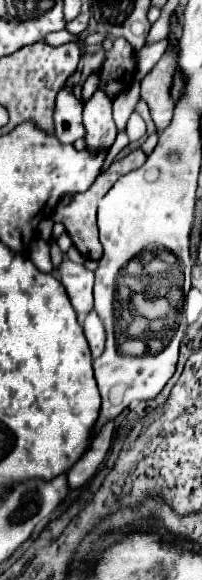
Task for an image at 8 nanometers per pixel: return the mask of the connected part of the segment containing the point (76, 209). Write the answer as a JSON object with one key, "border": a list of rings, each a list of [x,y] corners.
{"border":[[[141,148],[133,150],[131,154],[127,154],[127,156],[121,158],[121,160],[115,160],[115,162],[109,166],[109,170],[107,170],[105,174],[101,174],[87,192],[77,194],[67,206],[57,206],[57,210],[53,212],[51,218],[53,218],[55,222],[63,222],[63,224],[65,224],[67,234],[71,236],[73,244],[77,246],[77,250],[79,250],[87,260],[99,260],[101,254],[103,254],[103,248],[101,248],[101,242],[99,242],[99,232],[97,232],[97,204],[99,204],[99,200],[109,192],[109,188],[117,182],[119,176],[123,176],[123,174],[127,174],[127,172],[131,172],[131,170],[137,170],[139,166],[145,164],[145,160],[147,160],[147,154],[145,154]]]}

